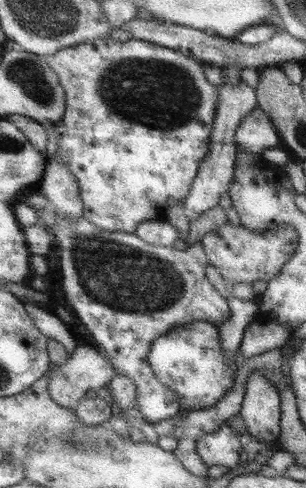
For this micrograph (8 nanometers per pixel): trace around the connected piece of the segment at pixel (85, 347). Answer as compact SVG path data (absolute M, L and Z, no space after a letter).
M83 343L76 346L76 350L68 355L68 361L62 365L55 365L50 369L49 392L51 398L60 407L71 408L85 397L88 389L98 390L100 387L108 386L115 376L115 367L111 366L110 359L103 354L98 345Z

